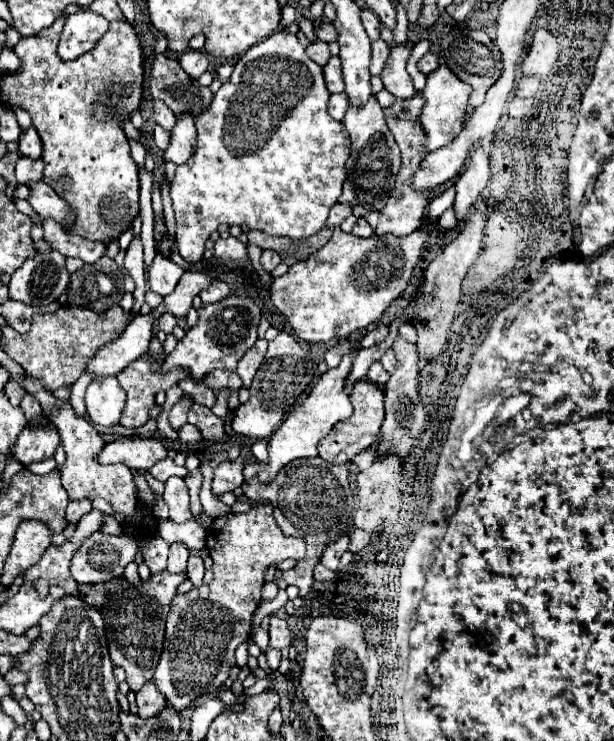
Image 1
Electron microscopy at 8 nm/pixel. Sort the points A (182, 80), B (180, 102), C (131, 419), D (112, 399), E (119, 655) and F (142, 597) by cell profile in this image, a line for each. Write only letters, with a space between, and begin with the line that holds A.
A B
C
D
E F

